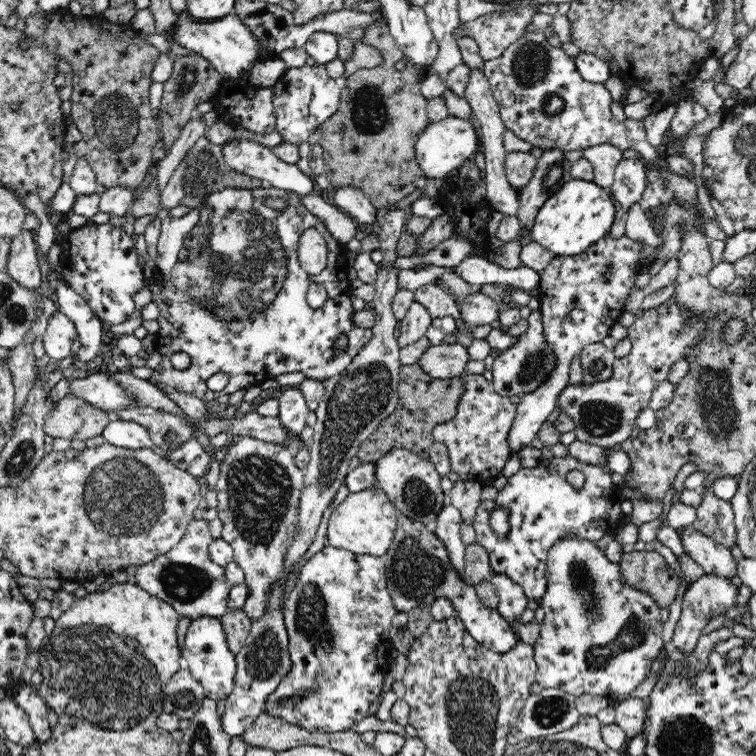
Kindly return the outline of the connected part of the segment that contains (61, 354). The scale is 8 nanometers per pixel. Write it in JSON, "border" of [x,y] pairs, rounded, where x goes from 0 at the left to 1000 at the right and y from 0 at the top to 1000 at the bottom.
{"border":[[[79,413],[71,414],[57,442],[61,468],[71,478],[87,476],[94,471],[94,458],[101,447],[101,435],[93,421]]]}

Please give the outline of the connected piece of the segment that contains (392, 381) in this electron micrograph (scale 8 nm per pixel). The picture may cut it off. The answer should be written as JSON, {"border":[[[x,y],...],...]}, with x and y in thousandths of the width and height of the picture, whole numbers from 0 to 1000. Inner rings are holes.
{"border":[[[508,356],[499,362],[495,377],[496,393],[488,403],[497,417],[496,429],[491,434],[492,447],[451,495],[444,495],[427,507],[430,521],[418,542],[419,556],[414,566],[410,610],[401,623],[402,646],[396,664],[396,702],[378,731],[376,765],[384,759],[389,746],[401,743],[399,733],[407,728],[418,709],[426,677],[455,642],[463,622],[463,607],[472,603],[479,585],[501,566],[505,556],[521,546],[528,534],[530,462],[521,444],[525,421],[519,411],[519,394],[528,385],[526,356]]]}

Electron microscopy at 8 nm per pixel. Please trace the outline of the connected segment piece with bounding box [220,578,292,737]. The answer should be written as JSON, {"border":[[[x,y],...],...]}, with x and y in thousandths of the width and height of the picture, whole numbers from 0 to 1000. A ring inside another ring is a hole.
{"border":[[[370,766],[358,780],[353,796],[352,812],[332,825],[332,833],[323,854],[311,865],[312,889],[310,889],[310,910],[299,921],[296,943],[291,947],[294,964],[307,974],[319,972],[339,951],[352,931],[354,918],[370,905],[373,897],[384,889],[386,874],[381,864],[381,840],[376,829],[374,807],[368,803],[368,794],[376,780],[377,766]]]}

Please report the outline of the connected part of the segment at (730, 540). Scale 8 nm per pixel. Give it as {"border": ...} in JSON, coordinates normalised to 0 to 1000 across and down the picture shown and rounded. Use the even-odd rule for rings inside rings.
{"border":[[[934,643],[926,649],[922,687],[917,690],[917,697],[934,709],[944,710],[944,714],[950,714],[955,722],[966,725],[968,720],[974,720],[971,676],[966,663],[950,659],[940,647],[934,647]]]}

